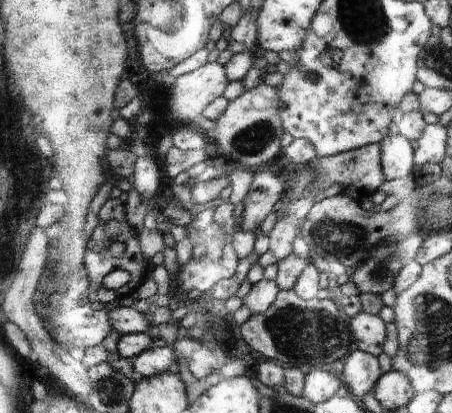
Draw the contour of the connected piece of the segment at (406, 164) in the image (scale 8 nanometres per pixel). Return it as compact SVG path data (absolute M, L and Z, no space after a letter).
M398 134L388 135L384 139L384 166L388 180L406 178L414 168L414 146L408 138Z

